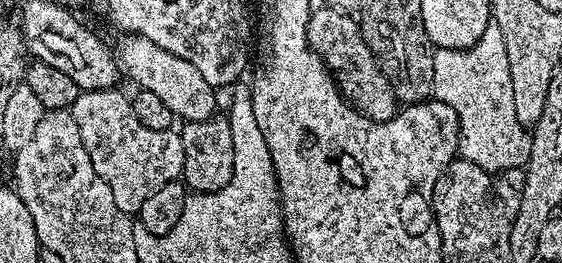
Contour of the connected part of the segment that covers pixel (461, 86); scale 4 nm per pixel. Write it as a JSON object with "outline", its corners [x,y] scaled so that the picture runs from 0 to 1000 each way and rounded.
{"outline":[[[874,76],[868,103],[863,106],[861,133],[833,190],[786,190],[776,186],[770,213],[770,373],[772,384],[799,395],[806,426],[813,426],[817,460],[817,586],[842,624],[849,624],[858,646],[883,654],[881,646],[909,646],[915,631],[923,639],[936,635],[938,601],[945,589],[945,510],[934,490],[934,479],[922,464],[918,414],[913,395],[913,323],[907,316],[906,224],[899,198],[899,152],[895,148],[895,103],[881,76]]]}

